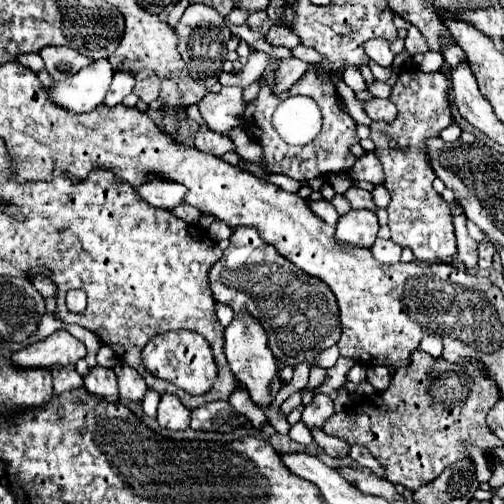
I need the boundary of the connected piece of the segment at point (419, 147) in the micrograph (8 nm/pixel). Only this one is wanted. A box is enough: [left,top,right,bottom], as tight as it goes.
[369,68,457,264]

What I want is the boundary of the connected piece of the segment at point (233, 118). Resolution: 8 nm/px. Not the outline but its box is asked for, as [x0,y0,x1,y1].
[197,86,245,134]

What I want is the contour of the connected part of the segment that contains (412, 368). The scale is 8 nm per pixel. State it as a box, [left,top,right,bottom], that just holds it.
[325,352,501,490]

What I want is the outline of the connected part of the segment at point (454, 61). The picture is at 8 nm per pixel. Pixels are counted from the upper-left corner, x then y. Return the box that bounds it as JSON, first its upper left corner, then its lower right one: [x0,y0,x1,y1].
[443,44,467,66]

